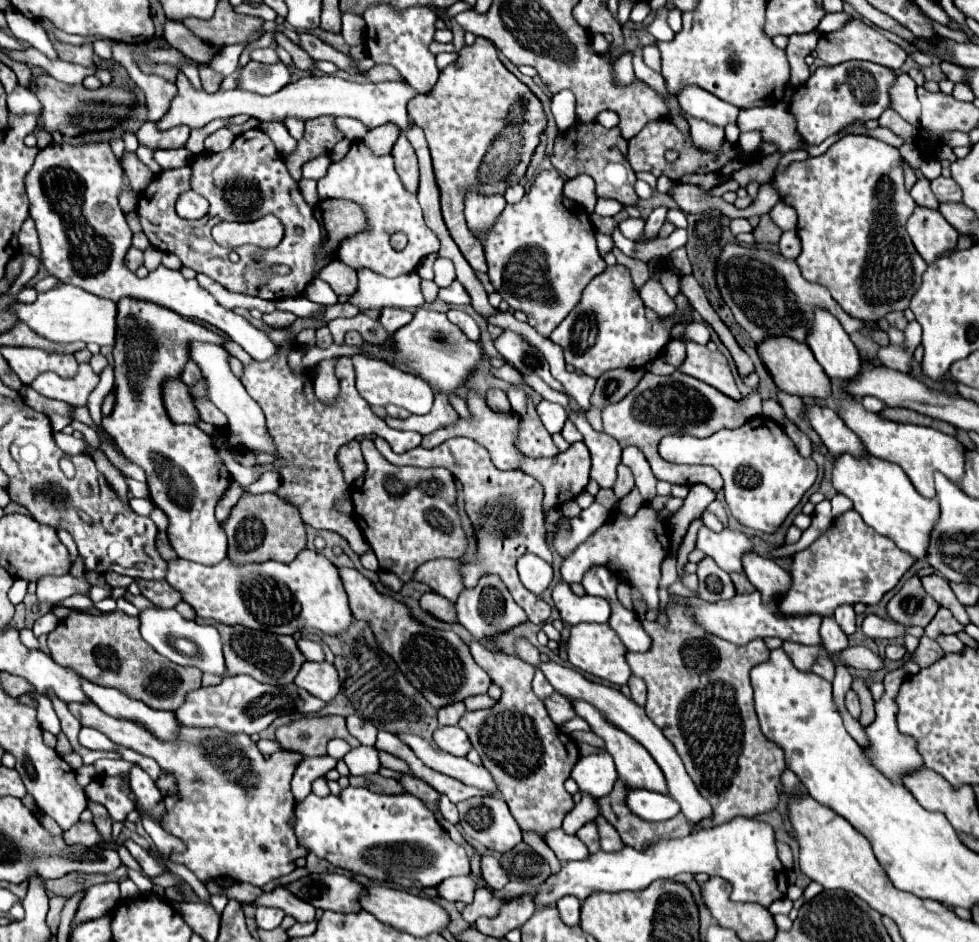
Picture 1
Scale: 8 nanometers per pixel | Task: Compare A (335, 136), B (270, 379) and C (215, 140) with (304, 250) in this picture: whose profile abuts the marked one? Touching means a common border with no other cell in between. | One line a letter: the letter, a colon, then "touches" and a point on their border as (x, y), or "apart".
A: touches (287, 170)
B: apart
C: touches (223, 150)

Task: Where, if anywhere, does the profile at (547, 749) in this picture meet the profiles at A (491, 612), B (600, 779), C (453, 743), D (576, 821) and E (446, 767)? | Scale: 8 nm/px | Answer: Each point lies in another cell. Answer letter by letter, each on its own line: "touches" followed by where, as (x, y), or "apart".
A: touches (488, 649)
B: touches (573, 766)
C: touches (466, 734)
D: touches (567, 814)
E: touches (491, 777)

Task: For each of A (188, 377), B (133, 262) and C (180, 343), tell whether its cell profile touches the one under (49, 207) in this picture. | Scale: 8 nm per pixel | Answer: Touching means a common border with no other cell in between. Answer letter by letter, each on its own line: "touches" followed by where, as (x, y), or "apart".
A: apart
B: touches (124, 263)
C: touches (160, 305)

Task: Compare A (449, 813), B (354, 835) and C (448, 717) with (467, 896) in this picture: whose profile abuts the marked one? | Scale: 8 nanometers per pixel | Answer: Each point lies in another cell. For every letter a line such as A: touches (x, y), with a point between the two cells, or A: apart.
A: apart
B: touches (450, 877)
C: apart

